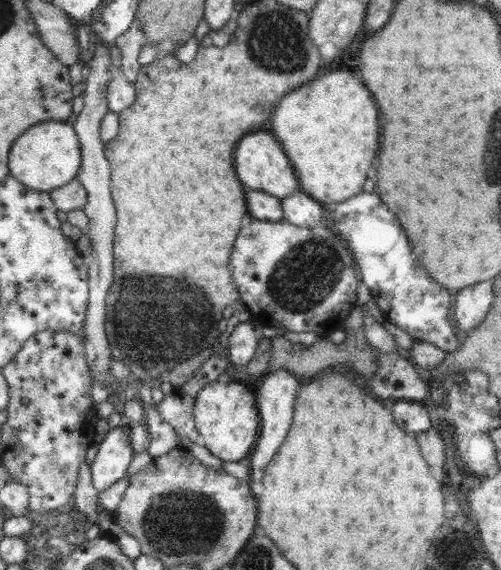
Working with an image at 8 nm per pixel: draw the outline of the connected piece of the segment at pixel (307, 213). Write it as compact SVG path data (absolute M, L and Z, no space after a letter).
M296 194L281 199L283 220L294 226L312 227L322 218L322 206L306 194Z

